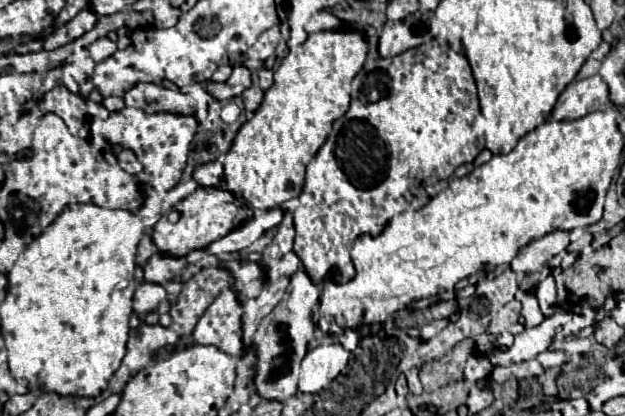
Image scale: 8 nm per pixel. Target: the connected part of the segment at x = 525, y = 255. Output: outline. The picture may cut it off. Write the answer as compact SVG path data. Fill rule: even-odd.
M557 229L555 233L547 233L547 237L539 237L531 241L531 245L525 245L511 261L511 269L515 273L537 273L543 269L543 265L553 259L557 253L565 251L569 245L569 233Z

